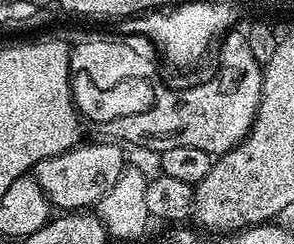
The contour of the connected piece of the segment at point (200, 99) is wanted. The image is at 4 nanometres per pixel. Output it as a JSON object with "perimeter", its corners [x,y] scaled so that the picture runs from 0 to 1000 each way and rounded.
{"perimeter":[[[782,119],[752,148],[755,197],[741,209],[741,311],[663,357],[622,352],[619,430],[592,471],[592,520],[605,553],[537,553],[537,578],[497,598],[531,623],[599,611],[609,594],[653,594],[653,611],[694,611],[694,627],[745,639],[786,619],[857,529],[891,393],[891,299],[898,275],[871,250],[833,139]]]}

